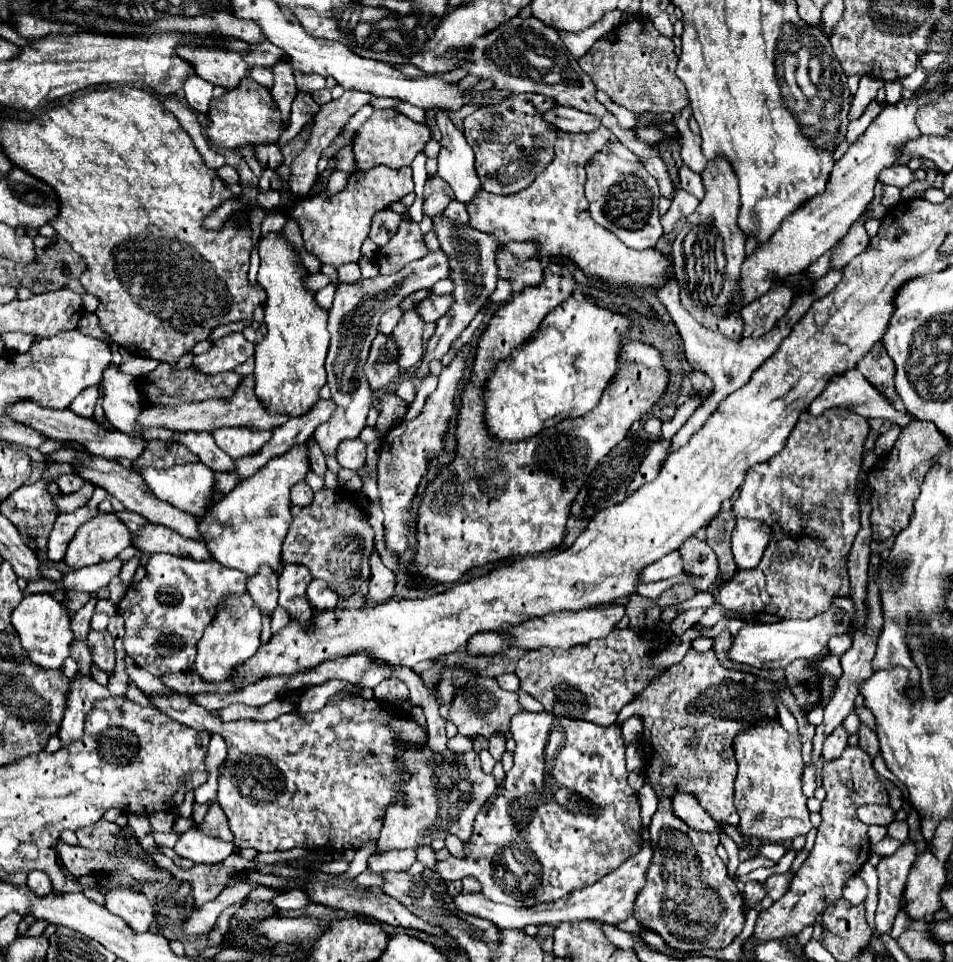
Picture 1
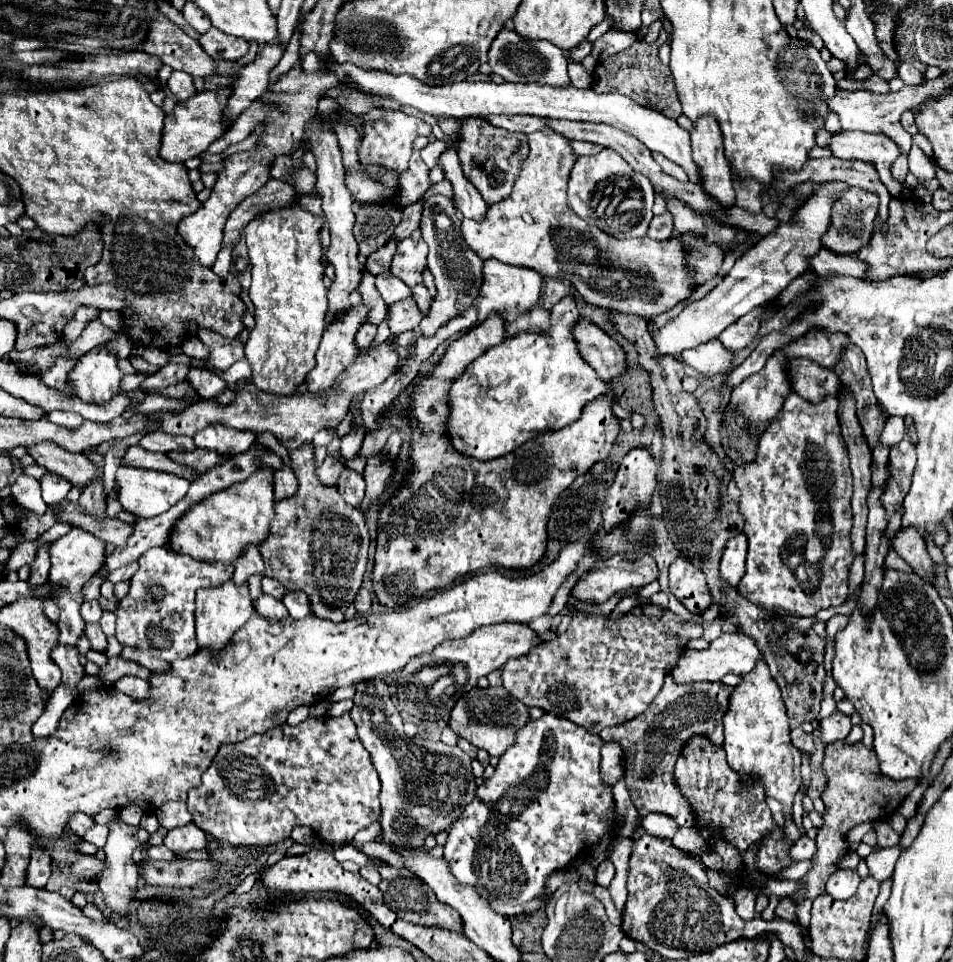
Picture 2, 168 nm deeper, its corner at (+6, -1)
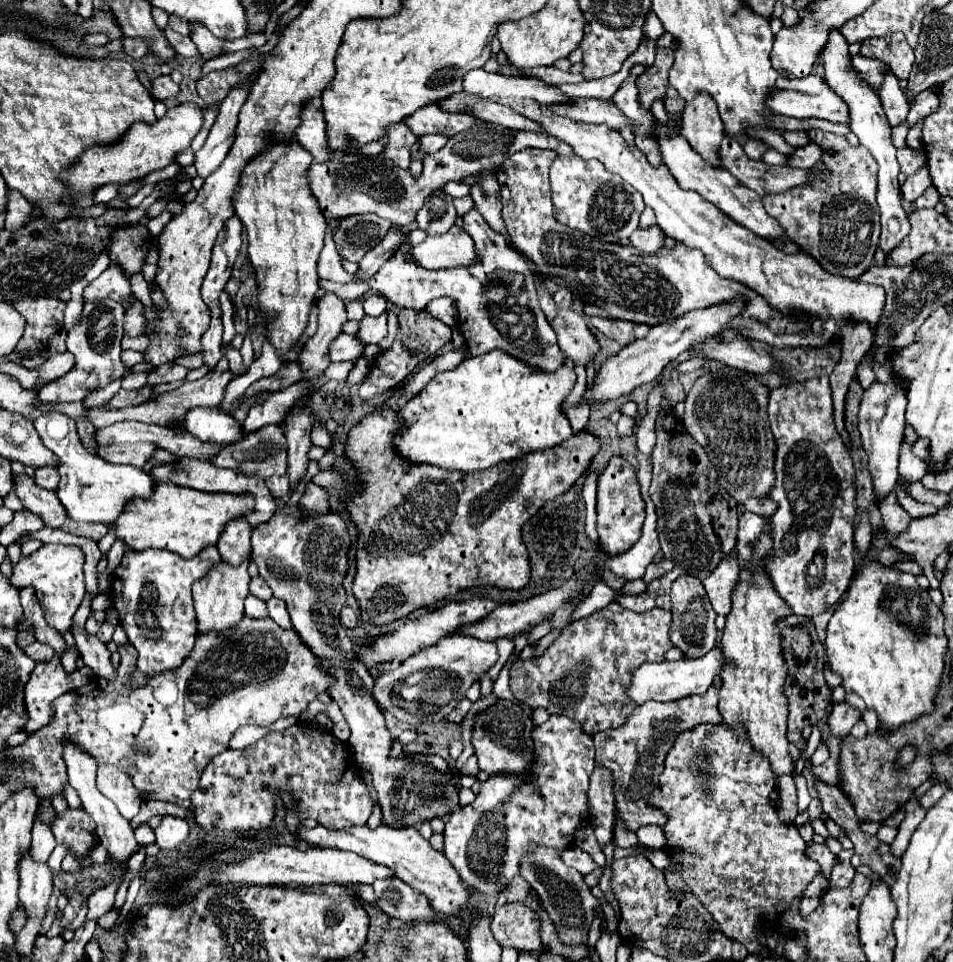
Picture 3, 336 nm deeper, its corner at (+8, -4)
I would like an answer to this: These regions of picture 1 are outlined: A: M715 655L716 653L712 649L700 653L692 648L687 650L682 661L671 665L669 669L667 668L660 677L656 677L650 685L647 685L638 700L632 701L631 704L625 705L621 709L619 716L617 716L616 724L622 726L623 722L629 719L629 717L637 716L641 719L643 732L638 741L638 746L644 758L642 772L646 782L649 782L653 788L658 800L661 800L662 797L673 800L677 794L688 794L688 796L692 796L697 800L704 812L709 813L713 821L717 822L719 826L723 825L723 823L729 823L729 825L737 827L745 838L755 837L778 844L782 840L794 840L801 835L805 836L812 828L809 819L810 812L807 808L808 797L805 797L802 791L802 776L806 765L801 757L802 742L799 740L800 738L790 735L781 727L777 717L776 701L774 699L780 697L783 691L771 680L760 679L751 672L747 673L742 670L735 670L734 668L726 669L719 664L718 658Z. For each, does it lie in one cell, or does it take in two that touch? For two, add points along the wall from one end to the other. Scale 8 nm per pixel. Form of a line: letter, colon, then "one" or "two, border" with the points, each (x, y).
A: two, border (777, 720), (760, 718), (732, 739), (737, 766), (733, 804), (739, 816), (738, 827)

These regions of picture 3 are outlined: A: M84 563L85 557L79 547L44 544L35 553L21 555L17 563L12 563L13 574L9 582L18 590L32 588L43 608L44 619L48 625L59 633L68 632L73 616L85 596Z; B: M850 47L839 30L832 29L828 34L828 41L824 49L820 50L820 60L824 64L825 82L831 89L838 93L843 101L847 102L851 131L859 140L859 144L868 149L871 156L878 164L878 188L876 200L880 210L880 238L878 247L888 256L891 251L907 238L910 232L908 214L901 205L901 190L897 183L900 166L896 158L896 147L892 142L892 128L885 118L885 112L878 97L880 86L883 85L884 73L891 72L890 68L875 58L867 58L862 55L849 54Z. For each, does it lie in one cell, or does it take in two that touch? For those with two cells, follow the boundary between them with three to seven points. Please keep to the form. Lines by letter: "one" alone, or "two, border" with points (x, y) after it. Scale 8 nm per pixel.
A: one
B: two, border (851, 55), (850, 64), (877, 94)

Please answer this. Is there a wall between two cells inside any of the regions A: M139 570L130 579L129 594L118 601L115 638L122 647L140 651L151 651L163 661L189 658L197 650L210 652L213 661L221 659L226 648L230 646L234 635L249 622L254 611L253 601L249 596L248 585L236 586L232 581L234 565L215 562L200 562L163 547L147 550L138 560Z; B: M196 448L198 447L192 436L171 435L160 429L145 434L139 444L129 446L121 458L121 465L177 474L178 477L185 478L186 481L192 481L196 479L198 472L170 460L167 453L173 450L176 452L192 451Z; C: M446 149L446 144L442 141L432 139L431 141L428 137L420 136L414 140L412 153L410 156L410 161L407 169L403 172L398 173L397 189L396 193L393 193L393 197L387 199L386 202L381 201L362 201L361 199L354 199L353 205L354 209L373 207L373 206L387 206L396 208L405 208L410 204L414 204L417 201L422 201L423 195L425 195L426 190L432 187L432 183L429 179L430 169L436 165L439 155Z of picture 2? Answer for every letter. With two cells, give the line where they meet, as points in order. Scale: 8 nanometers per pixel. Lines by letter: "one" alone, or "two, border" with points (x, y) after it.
A: two, border (231, 581), (224, 581), (215, 587), (201, 587), (195, 593), (195, 638), (200, 648)
B: two, border (138, 445), (147, 450), (162, 451), (166, 454)
C: two, border (429, 140), (419, 152), (422, 161), (429, 169)

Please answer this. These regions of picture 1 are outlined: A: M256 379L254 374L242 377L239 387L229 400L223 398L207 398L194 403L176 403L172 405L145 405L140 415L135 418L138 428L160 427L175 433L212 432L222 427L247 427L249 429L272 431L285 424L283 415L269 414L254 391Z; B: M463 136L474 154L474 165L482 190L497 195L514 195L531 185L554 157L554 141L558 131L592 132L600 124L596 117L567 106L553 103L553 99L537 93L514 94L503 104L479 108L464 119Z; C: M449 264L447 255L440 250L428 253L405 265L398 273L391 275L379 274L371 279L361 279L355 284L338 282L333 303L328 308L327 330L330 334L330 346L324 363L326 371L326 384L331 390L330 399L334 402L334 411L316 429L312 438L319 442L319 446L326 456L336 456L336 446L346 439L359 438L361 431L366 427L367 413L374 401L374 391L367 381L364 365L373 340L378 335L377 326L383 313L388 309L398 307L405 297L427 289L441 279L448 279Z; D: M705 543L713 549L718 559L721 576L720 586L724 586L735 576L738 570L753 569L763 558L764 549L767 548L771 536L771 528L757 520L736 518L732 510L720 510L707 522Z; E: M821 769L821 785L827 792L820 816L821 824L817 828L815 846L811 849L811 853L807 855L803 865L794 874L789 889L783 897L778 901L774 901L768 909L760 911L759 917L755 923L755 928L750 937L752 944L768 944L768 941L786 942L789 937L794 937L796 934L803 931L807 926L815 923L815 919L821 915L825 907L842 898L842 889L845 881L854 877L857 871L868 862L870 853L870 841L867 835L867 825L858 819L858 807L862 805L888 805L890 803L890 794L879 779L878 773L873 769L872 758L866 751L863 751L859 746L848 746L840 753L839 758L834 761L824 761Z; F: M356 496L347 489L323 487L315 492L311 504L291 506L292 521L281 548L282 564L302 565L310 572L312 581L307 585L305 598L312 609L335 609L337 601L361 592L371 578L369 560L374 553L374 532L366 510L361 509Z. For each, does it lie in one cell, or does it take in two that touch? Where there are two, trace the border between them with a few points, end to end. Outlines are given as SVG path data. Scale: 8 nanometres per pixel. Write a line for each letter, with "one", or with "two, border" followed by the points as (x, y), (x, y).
A: one
B: two, border (556, 103), (540, 115), (558, 129)
C: one
D: two, border (737, 518), (731, 532), (730, 546), (734, 563), (738, 569)
E: one
F: two, border (312, 580), (314, 578), (321, 579), (340, 599)

